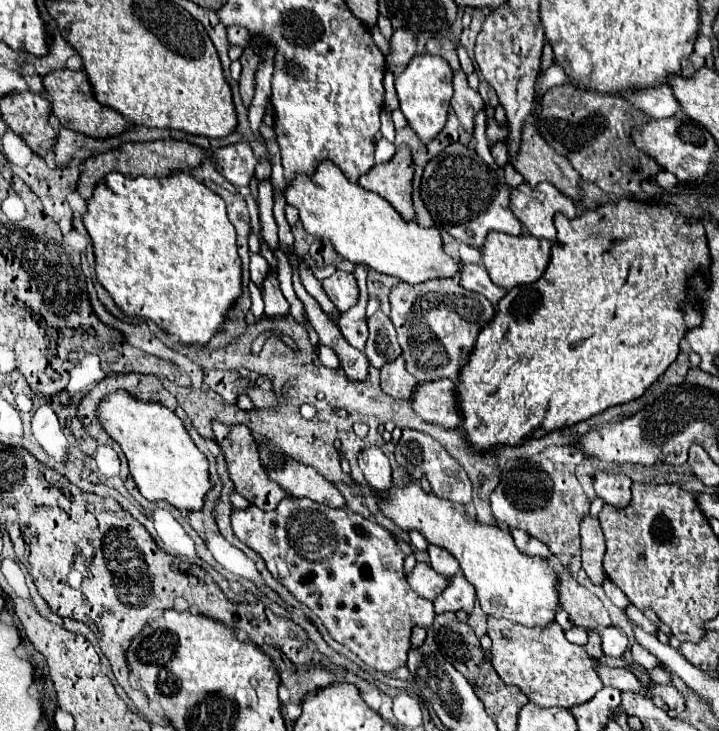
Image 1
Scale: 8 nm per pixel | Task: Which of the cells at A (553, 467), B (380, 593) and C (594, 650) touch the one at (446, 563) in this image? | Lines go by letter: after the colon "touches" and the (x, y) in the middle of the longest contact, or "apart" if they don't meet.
A: apart
B: apart
C: apart

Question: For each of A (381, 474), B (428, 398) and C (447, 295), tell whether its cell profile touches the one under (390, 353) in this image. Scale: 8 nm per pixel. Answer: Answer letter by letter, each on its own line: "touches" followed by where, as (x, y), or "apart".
A: apart
B: apart
C: touches (396, 334)

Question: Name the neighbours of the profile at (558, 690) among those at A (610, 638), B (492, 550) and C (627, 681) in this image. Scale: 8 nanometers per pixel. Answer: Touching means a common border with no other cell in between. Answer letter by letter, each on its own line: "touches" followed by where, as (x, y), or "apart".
A: touches (612, 656)
B: touches (520, 623)
C: touches (615, 667)

